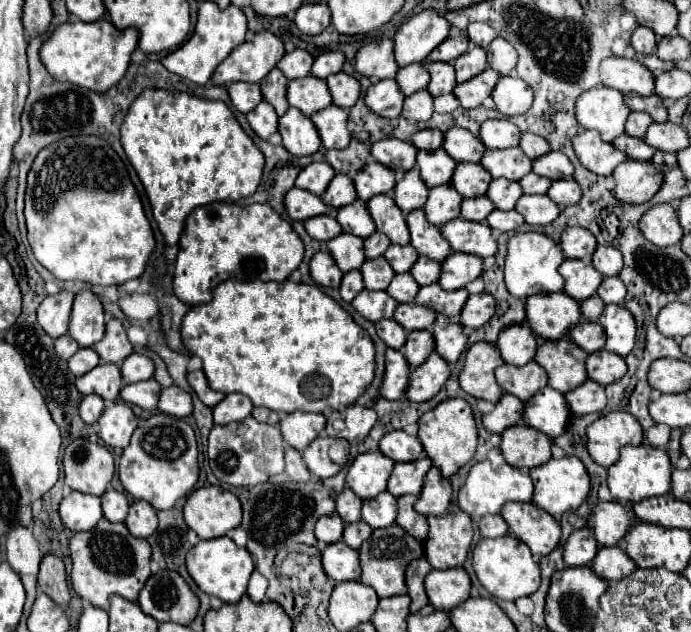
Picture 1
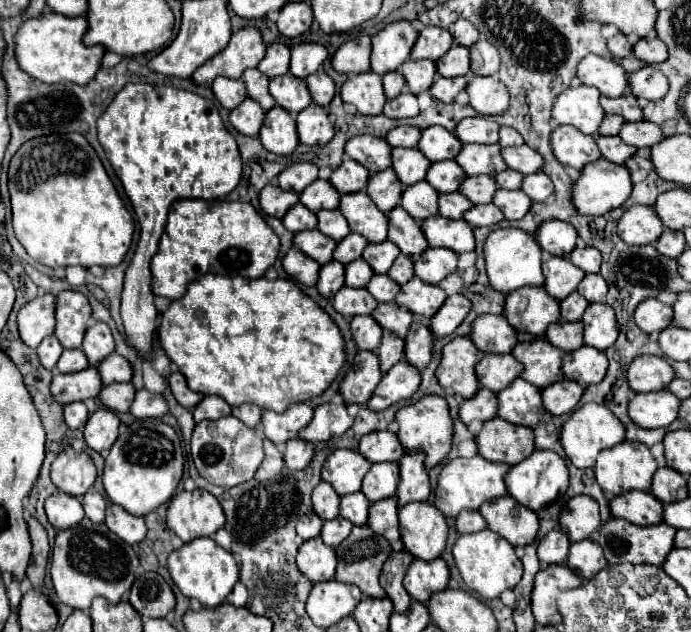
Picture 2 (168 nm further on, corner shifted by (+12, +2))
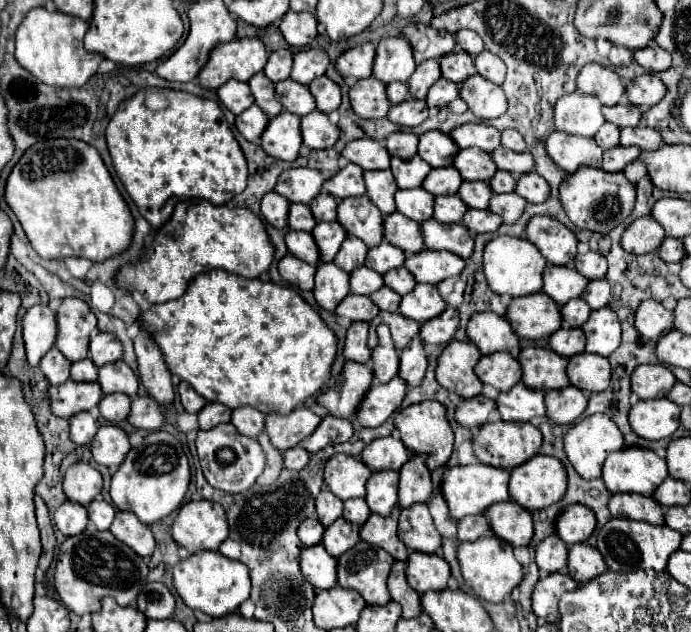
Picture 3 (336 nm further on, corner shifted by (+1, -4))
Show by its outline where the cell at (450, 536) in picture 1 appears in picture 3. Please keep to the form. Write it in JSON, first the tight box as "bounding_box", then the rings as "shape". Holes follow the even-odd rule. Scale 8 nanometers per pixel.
{"bounding_box":[399,503,443,555],"shape":[[[417,503],[409,509],[401,509],[399,539],[407,545],[409,553],[421,551],[433,555],[441,549],[443,537],[439,535],[425,503]]]}

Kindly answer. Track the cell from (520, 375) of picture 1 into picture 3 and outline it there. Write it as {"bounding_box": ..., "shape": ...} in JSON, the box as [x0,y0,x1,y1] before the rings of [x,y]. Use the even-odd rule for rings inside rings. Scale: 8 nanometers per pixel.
{"bounding_box":[475,353,521,391],"shape":[[[495,353],[483,357],[477,363],[475,373],[483,383],[495,387],[497,391],[509,391],[521,381],[521,367],[517,359],[513,359],[509,353]]]}

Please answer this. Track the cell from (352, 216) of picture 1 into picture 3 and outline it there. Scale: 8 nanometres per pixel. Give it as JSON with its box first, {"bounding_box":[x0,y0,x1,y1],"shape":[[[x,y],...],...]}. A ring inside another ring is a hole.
{"bounding_box":[311,221,347,261],"shape":[[[333,221],[333,223],[317,223],[315,229],[311,231],[311,235],[315,237],[315,243],[321,251],[321,259],[333,261],[333,257],[337,255],[343,239],[347,237],[347,231],[343,231],[341,223]]]}

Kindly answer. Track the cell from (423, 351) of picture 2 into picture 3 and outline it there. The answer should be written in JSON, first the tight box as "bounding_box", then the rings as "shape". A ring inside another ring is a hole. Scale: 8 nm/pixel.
{"bounding_box":[399,337,429,387],"shape":[[[419,337],[411,339],[411,343],[401,351],[399,359],[401,359],[399,375],[407,381],[407,385],[411,385],[411,387],[419,385],[423,381],[423,375],[425,375],[427,365],[429,365],[423,341]]]}

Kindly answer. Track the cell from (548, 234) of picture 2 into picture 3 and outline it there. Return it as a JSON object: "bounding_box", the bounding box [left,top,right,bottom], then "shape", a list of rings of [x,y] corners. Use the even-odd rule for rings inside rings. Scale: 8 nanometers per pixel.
{"bounding_box":[527,217,577,265],"shape":[[[533,217],[527,225],[527,237],[553,265],[567,265],[577,255],[575,233],[551,217]]]}

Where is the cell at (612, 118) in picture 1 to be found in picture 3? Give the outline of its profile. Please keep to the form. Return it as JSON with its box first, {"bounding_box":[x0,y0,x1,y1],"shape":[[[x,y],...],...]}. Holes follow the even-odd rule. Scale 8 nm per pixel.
{"bounding_box":[555,91,605,137],"shape":[[[579,91],[563,95],[555,103],[555,129],[571,135],[595,137],[599,127],[605,123],[601,103],[595,95],[583,95]]]}

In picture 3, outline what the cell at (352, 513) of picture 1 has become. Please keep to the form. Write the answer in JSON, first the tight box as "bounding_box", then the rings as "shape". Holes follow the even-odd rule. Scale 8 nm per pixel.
{"bounding_box":[315,489,343,527],"shape":[[[323,489],[315,501],[317,505],[317,515],[319,515],[319,521],[327,527],[331,525],[335,519],[343,517],[343,501],[341,499],[335,499],[335,495],[331,495],[331,491]]]}

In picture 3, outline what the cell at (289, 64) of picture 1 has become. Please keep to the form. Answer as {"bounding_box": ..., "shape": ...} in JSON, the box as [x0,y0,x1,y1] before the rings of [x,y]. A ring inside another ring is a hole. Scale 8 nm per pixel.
{"bounding_box":[263,49,293,83],"shape":[[[277,49],[271,53],[263,73],[273,81],[273,83],[279,83],[279,81],[285,81],[289,79],[291,75],[291,67],[293,67],[293,55],[289,49]]]}

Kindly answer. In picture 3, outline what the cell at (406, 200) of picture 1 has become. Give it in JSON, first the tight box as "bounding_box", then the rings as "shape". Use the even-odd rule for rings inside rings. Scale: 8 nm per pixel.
{"bounding_box":[365,169,395,215],"shape":[[[391,169],[385,171],[365,171],[365,185],[369,199],[381,209],[383,215],[395,213],[395,179]]]}

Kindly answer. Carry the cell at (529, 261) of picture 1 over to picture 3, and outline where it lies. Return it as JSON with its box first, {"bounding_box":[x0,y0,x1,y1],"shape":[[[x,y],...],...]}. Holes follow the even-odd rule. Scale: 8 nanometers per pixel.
{"bounding_box":[483,235,547,297],"shape":[[[501,235],[489,241],[483,253],[483,271],[485,271],[487,283],[499,295],[523,297],[523,295],[541,291],[545,265],[547,261],[543,259],[543,255],[539,255],[539,249],[535,249],[529,239],[519,239],[509,235]]]}

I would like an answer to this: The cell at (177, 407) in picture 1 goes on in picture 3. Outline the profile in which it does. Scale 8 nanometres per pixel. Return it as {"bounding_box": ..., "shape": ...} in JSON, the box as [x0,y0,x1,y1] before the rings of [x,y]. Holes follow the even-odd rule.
{"bounding_box":[127,395,165,429],"shape":[[[149,395],[145,397],[137,397],[131,403],[131,415],[127,419],[133,427],[139,429],[161,429],[165,423],[165,411],[163,407],[159,407],[159,403],[155,399],[151,399]]]}

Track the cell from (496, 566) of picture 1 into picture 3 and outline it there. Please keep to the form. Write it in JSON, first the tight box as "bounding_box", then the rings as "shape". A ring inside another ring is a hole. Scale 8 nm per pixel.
{"bounding_box":[457,535,525,603],"shape":[[[485,535],[477,541],[465,541],[457,549],[457,559],[461,565],[461,573],[465,583],[473,589],[473,593],[479,599],[485,599],[489,603],[501,603],[505,597],[511,595],[511,591],[523,581],[525,573],[521,563],[513,555],[513,547],[499,539],[497,535]]]}

